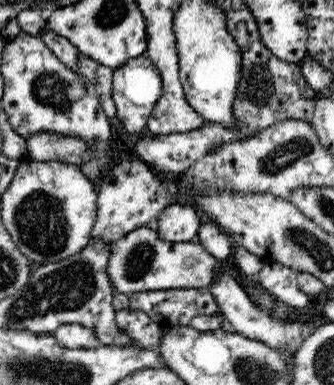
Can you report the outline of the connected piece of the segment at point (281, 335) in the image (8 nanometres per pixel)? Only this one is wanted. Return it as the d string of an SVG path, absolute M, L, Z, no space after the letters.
M221 268L215 272L215 278L209 286L209 291L211 291L211 295L213 295L213 299L219 307L218 316L227 320L235 328L236 333L251 340L258 340L260 343L264 342L271 348L280 348L286 354L293 355L303 344L303 340L307 340L307 337L311 336L316 330L315 324L311 320L309 322L289 321L288 323L275 321L269 315L269 311L263 311L253 306L241 284L237 283L235 278L231 277L226 271L221 270Z

